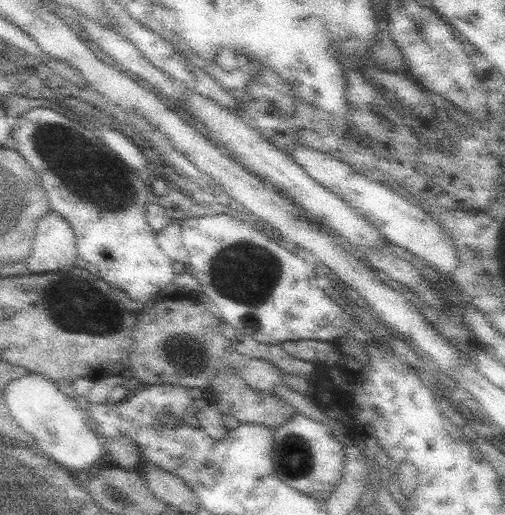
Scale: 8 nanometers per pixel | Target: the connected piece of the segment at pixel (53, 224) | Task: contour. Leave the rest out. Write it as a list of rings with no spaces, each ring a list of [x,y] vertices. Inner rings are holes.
[[[49,212],[37,224],[33,238],[33,252],[25,266],[31,274],[47,272],[69,272],[77,258],[77,238],[67,220],[57,212]]]

